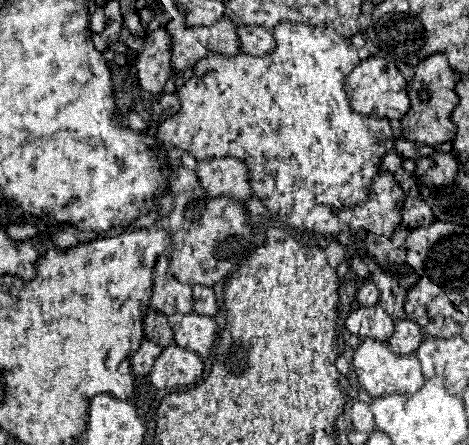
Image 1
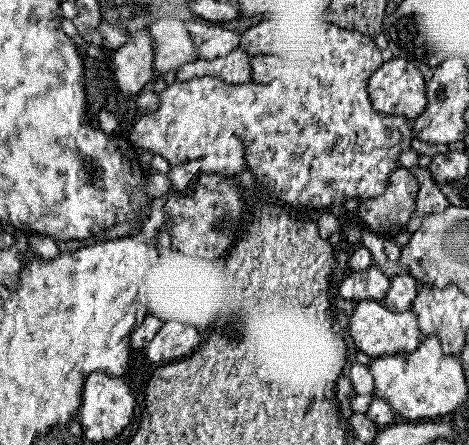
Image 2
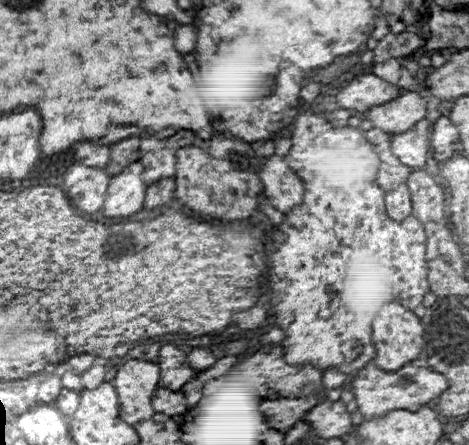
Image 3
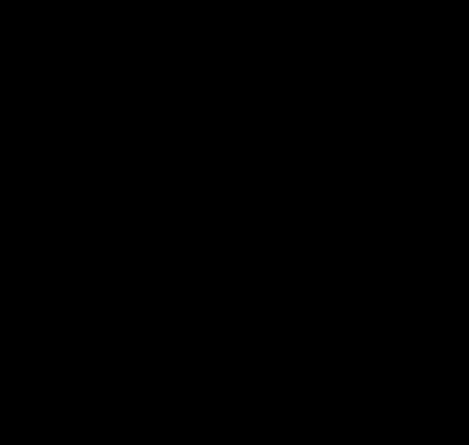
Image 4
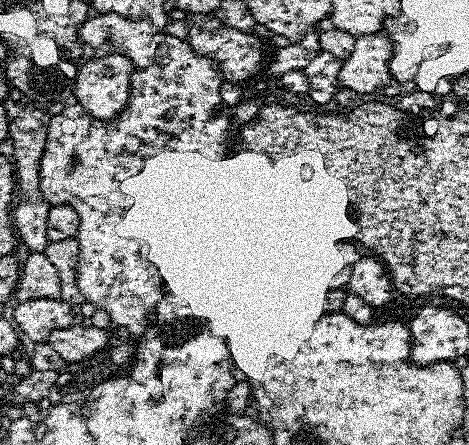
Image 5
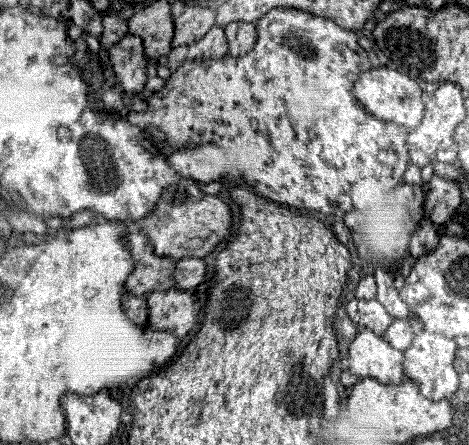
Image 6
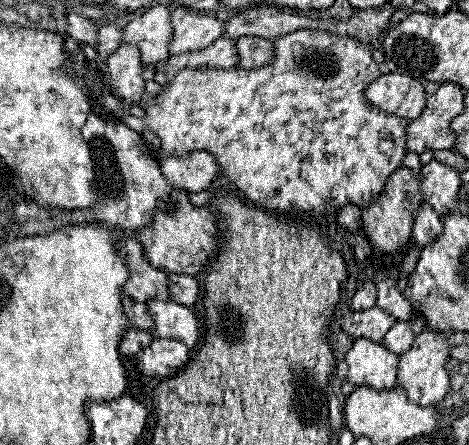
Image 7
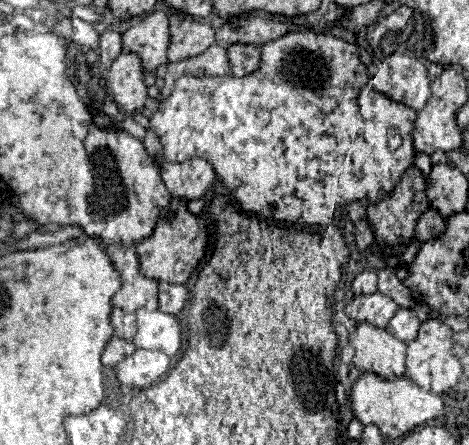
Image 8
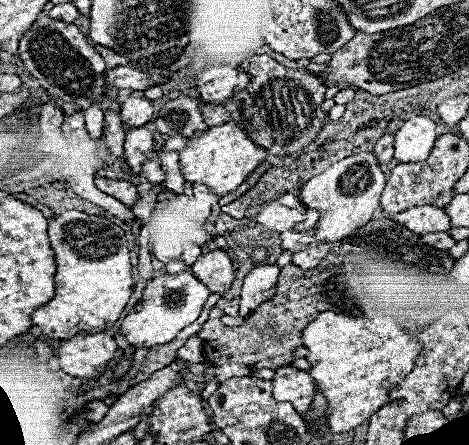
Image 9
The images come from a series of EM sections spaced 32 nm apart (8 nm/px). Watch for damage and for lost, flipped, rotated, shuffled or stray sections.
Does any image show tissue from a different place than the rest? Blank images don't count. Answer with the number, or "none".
9

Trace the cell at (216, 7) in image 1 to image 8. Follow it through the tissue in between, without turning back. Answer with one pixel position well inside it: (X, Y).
(190, 39)

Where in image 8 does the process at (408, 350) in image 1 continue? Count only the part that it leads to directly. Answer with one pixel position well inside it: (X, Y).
(405, 325)

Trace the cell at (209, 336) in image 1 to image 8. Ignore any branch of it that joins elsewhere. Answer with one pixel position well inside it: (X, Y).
(156, 330)

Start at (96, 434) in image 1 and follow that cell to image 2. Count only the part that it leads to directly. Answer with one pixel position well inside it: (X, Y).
(107, 407)

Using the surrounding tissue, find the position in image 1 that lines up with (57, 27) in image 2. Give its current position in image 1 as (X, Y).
(86, 41)

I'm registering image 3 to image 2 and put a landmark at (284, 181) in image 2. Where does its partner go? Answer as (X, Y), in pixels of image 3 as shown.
(290, 257)

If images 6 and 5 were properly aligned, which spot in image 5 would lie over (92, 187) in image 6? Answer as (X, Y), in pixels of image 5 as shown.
(206, 337)

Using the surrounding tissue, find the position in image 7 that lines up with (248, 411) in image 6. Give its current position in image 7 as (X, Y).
(265, 419)

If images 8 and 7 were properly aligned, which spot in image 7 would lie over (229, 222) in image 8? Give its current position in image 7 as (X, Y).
(233, 214)

